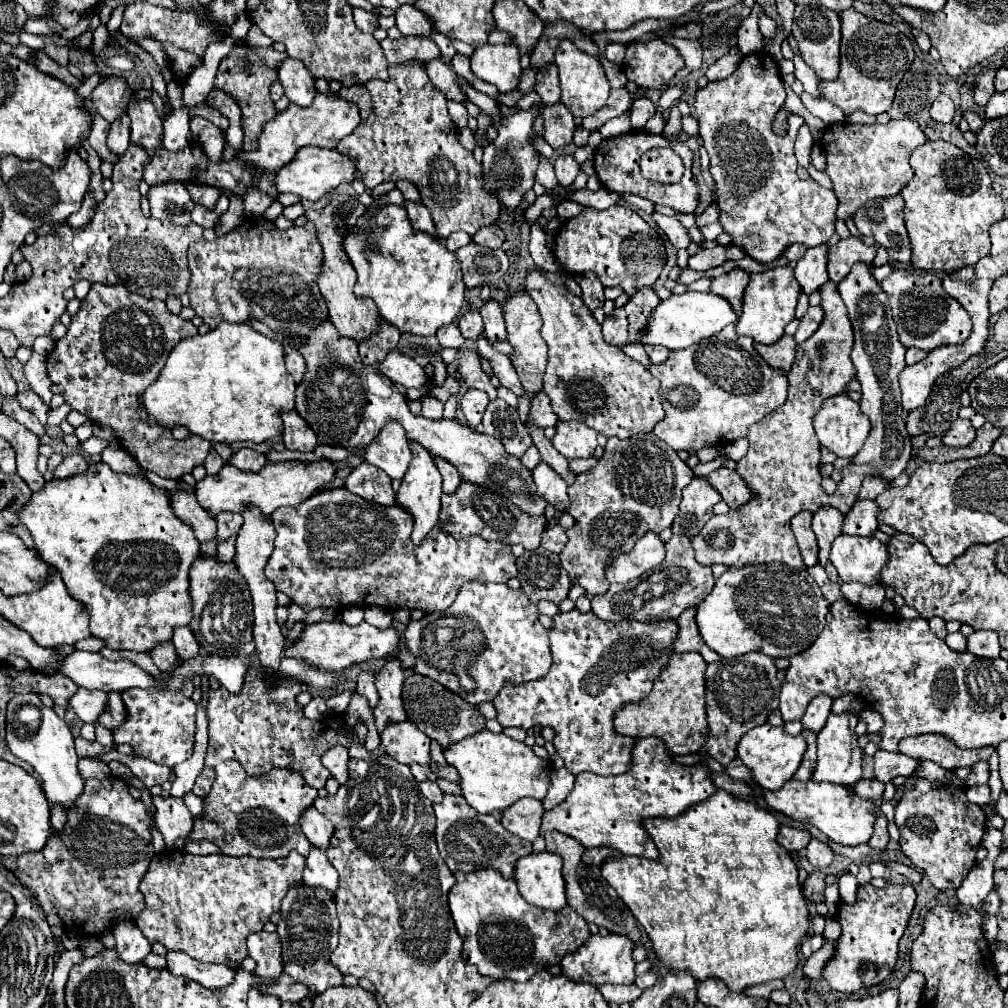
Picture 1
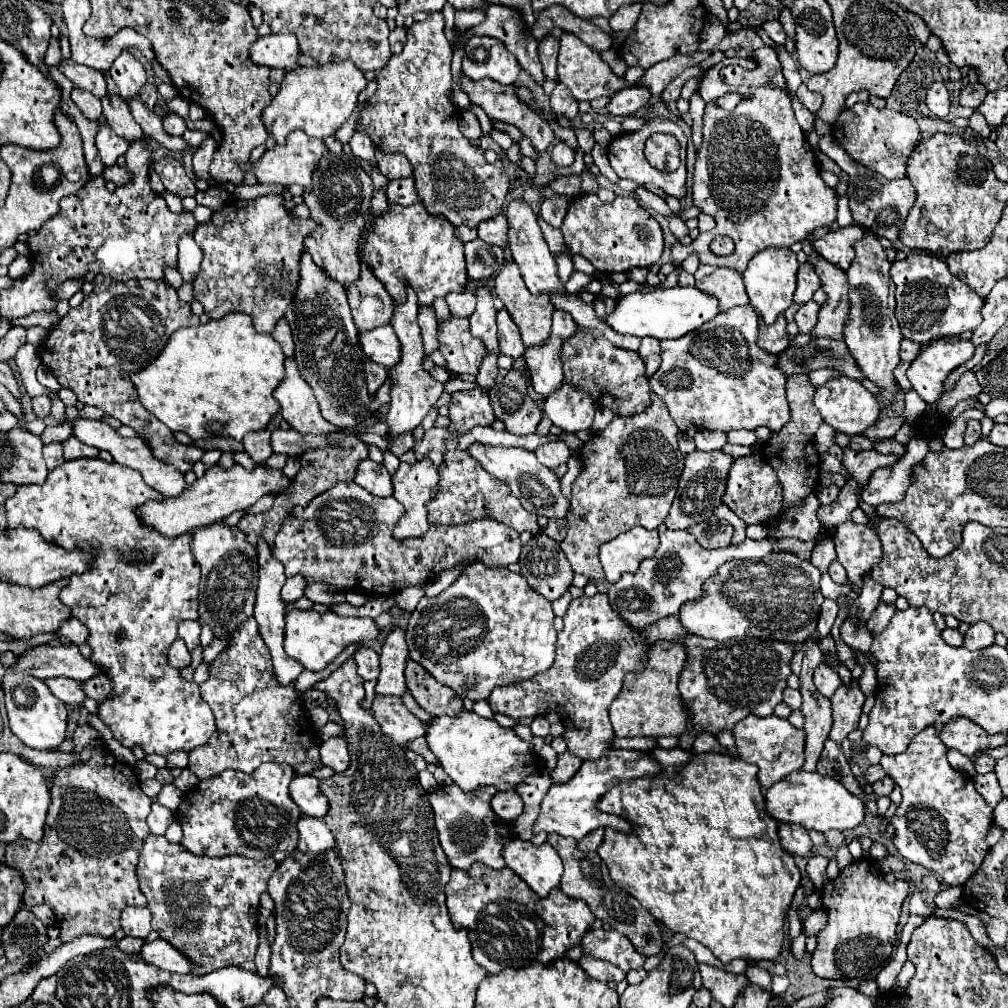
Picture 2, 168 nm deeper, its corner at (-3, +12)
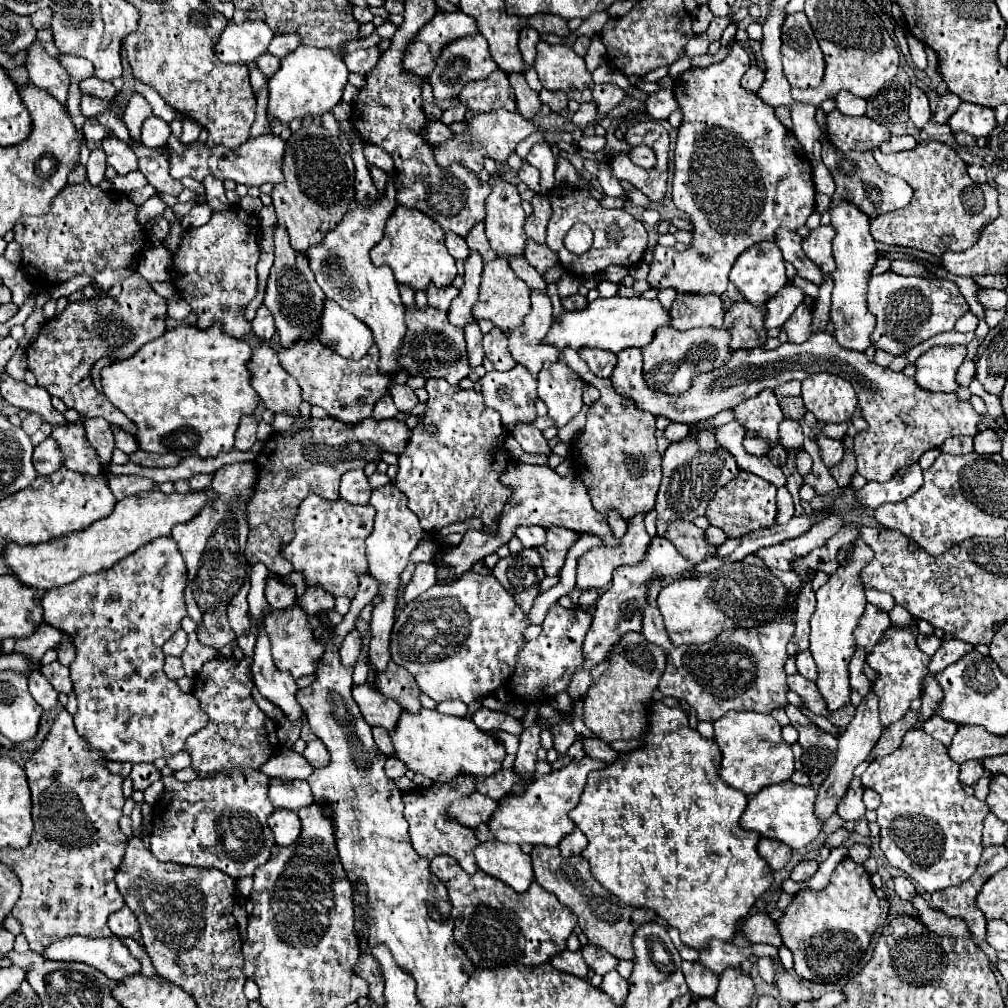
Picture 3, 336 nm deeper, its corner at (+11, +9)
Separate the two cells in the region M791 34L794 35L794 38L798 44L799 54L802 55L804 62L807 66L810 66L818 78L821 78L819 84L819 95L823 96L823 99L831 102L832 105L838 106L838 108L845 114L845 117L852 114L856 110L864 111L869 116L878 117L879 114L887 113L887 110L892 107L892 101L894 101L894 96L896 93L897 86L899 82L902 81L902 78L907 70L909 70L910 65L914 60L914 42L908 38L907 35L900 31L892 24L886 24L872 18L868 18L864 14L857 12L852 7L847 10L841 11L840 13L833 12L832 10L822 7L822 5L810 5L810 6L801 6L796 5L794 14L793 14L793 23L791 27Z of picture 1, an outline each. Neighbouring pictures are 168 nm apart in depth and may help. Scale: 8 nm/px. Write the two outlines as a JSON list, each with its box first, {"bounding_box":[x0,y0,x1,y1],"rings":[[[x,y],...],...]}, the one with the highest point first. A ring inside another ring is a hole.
[{"bounding_box":[791,5,841,81],"rings":[[[796,5],[793,14],[791,34],[798,44],[799,54],[821,81],[836,80],[839,74],[839,49],[841,40],[841,22],[838,13],[822,5]]]},{"bounding_box":[819,7,914,118],"rings":[[[852,7],[838,13],[838,17],[841,22],[839,74],[836,80],[820,81],[819,95],[838,106],[846,118],[856,110],[873,117],[887,113],[899,82],[914,60],[914,42],[896,26],[872,20]]]}]

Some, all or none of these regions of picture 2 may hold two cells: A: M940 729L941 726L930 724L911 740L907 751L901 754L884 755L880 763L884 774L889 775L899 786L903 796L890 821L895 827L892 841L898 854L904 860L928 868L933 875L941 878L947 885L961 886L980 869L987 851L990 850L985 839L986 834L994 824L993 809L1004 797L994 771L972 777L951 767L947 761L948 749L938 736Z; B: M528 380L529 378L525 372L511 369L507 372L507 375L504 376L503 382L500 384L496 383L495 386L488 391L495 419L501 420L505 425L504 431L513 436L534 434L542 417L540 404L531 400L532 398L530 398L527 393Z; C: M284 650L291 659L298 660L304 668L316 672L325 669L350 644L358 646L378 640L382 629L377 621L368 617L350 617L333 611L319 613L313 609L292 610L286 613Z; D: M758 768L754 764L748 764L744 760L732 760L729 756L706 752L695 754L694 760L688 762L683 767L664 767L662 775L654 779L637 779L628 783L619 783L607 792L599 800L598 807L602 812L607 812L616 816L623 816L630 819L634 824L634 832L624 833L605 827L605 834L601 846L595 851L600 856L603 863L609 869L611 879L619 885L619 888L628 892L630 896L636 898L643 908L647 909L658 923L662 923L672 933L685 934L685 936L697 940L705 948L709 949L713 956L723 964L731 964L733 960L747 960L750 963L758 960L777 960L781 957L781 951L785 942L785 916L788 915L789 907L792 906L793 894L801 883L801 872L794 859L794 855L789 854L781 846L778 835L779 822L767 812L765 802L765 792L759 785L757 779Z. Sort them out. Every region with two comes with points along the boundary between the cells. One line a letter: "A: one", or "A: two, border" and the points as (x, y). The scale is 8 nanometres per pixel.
A: two, border (972, 777), (974, 790), (993, 808)
B: one
C: one
D: one

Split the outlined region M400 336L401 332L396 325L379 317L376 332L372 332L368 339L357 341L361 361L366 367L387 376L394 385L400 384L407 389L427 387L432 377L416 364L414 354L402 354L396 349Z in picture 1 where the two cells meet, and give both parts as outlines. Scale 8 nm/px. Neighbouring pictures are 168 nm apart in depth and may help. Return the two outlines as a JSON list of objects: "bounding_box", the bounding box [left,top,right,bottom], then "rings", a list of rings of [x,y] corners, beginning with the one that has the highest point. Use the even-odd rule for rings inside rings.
[{"bounding_box":[357,317,401,368],"rings":[[[379,317],[379,325],[376,332],[368,339],[357,341],[358,352],[361,361],[366,367],[377,368],[384,361],[388,352],[396,349],[400,340],[401,332],[396,325],[387,323],[387,320]]]},{"bounding_box":[375,349,432,388],"rings":[[[397,349],[388,352],[384,361],[378,364],[375,370],[387,376],[392,383],[400,384],[404,388],[423,388],[431,382],[432,377],[428,375],[422,366],[416,364],[414,354],[402,354]]]}]

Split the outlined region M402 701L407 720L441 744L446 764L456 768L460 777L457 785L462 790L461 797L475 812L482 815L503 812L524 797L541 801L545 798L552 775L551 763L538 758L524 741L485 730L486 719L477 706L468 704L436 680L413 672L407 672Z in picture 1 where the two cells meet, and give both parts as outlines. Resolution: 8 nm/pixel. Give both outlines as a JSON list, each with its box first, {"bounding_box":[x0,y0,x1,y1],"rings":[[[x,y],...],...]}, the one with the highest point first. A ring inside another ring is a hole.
[{"bounding_box":[402,672,486,749],"rings":[[[407,672],[402,689],[402,701],[407,720],[416,724],[426,736],[438,741],[443,749],[463,740],[466,736],[471,736],[472,733],[485,730],[486,719],[480,715],[477,706],[468,704],[455,692],[448,691],[436,680],[421,674]]]},{"bounding_box":[443,730,553,815],"rings":[[[481,730],[450,744],[443,749],[443,753],[446,764],[458,772],[460,781],[457,785],[462,790],[461,797],[475,812],[482,815],[503,812],[524,797],[542,801],[548,791],[553,769],[551,763],[538,758],[524,741],[509,738],[504,733],[494,734],[489,730]]]}]

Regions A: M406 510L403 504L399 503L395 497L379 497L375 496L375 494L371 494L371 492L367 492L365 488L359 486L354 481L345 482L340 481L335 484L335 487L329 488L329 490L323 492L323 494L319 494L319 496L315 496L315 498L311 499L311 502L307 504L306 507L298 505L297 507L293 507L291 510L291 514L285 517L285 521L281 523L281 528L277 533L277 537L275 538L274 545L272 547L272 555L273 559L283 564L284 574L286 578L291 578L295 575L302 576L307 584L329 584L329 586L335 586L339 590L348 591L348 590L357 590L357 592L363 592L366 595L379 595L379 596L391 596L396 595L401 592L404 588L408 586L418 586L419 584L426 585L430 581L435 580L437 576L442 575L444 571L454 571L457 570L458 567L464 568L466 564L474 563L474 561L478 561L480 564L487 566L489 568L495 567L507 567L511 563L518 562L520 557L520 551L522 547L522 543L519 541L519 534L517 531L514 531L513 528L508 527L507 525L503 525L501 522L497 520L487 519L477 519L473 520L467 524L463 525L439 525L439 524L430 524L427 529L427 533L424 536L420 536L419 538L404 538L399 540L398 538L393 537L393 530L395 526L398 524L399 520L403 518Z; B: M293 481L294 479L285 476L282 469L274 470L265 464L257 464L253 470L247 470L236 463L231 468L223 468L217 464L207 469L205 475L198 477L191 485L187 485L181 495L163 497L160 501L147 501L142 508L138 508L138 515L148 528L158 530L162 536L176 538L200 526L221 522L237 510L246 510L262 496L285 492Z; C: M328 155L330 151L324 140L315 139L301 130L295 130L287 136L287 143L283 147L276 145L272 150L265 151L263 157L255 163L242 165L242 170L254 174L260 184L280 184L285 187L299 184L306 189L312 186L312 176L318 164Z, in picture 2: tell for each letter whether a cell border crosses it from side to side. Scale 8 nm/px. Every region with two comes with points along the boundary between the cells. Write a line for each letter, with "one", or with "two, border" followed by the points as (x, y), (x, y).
A: one
B: one
C: one

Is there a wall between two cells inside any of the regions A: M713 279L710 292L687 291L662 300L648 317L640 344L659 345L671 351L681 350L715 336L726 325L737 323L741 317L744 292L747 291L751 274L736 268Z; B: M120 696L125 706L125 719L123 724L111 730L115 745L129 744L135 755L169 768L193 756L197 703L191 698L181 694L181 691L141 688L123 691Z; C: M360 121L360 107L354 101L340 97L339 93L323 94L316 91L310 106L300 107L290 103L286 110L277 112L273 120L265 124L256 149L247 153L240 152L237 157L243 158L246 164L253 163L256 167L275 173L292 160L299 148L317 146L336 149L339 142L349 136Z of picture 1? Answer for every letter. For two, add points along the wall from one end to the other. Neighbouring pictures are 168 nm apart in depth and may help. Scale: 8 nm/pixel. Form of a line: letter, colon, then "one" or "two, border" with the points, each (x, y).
A: two, border (710, 292), (725, 299), (738, 317)
B: one
C: one

